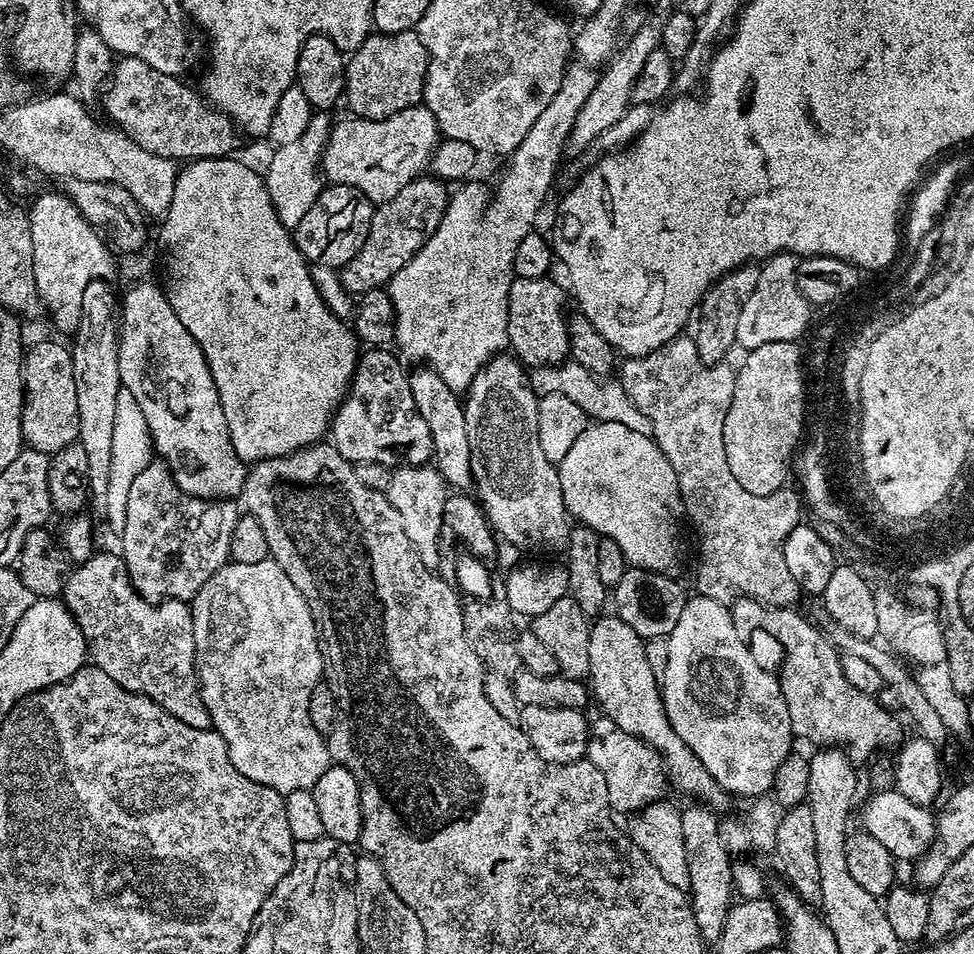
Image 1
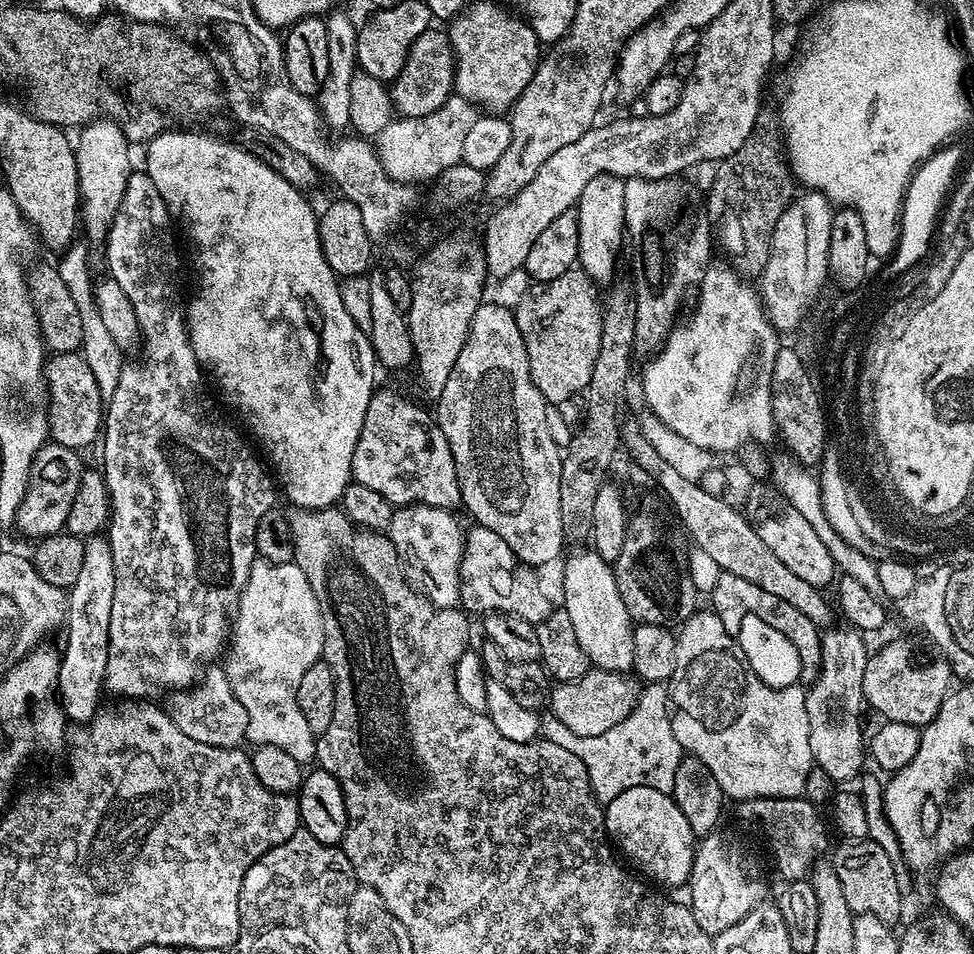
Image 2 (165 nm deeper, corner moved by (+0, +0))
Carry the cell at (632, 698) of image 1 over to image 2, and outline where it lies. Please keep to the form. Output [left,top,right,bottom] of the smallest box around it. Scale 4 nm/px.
[562,546,634,672]

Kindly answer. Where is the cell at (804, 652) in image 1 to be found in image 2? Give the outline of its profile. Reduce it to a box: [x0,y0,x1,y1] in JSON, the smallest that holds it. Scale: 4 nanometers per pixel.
[710,571,821,678]

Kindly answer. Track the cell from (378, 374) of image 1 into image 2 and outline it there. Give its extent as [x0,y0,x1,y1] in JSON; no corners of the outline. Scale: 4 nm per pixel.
[352,388,461,509]

